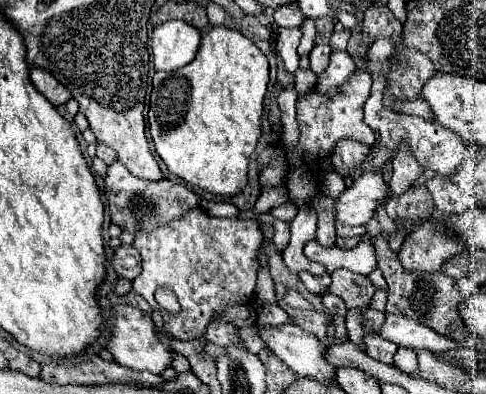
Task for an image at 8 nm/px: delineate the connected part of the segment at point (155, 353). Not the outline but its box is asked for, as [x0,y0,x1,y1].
[107,305,173,373]

